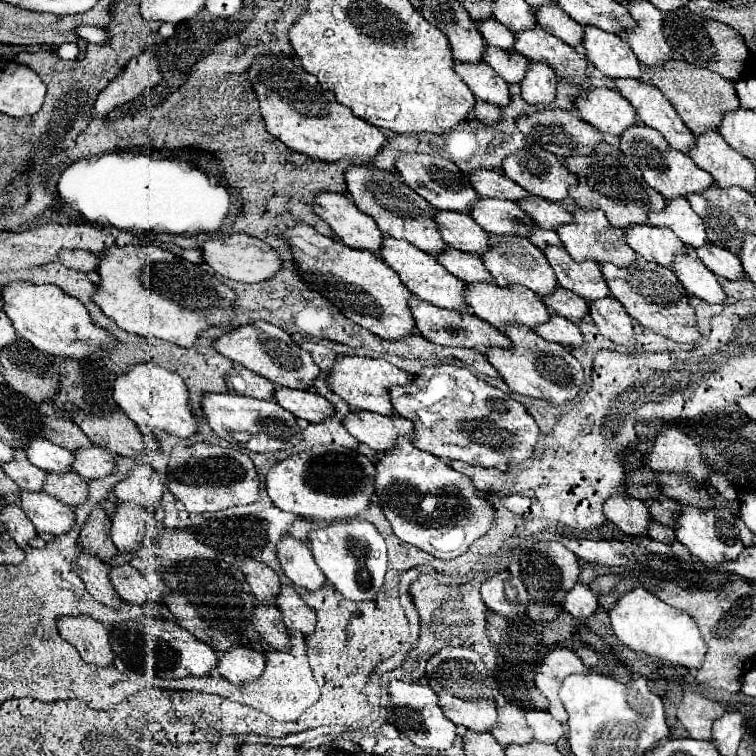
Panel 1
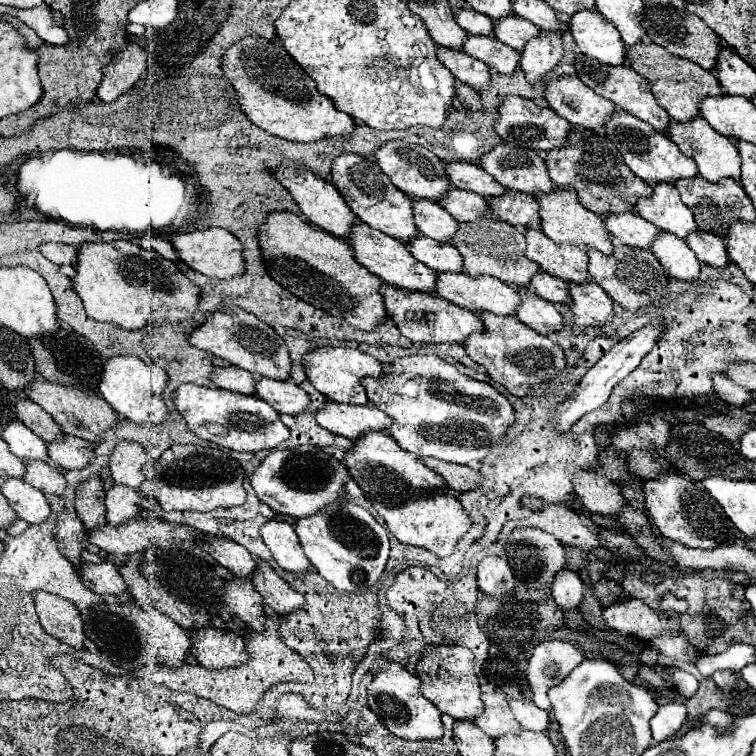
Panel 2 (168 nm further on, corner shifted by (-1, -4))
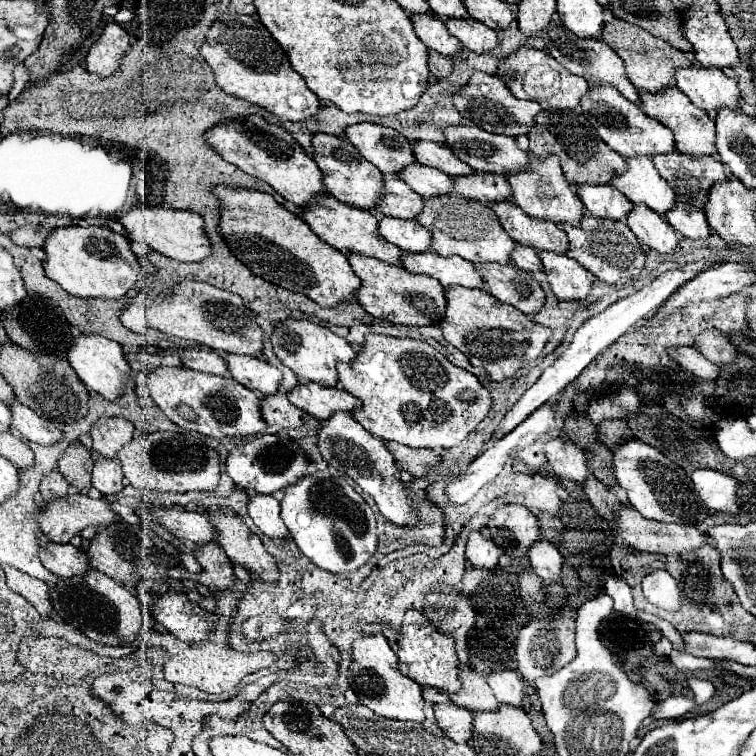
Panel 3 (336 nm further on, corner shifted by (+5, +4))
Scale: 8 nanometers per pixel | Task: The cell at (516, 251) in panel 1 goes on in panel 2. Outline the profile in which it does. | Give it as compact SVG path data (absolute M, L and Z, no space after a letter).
M475 219L475 223L459 223L451 245L463 255L463 271L467 275L491 275L507 285L527 285L539 265L525 257L525 237L509 223L497 219Z

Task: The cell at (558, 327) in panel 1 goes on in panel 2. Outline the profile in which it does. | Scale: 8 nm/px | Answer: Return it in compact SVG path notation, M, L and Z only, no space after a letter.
M517 287L517 293L521 295L521 305L517 307L515 315L525 325L533 327L541 335L549 335L553 331L563 329L563 317L551 301L529 293L527 287Z

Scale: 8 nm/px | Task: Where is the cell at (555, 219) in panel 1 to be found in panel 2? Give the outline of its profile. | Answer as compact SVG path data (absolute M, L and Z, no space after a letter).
M507 189L499 197L487 197L491 213L511 225L523 225L527 229L539 229L539 203L533 195Z

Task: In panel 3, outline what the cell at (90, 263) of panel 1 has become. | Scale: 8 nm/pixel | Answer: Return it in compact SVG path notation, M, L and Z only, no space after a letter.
M21 227L21 229L17 229L17 231L11 233L11 239L13 239L17 245L43 249L47 235L49 235L49 231L45 231L43 227Z

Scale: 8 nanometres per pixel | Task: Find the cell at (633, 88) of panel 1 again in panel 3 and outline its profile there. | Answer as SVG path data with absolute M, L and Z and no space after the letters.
M555 23L549 25L549 51L551 55L565 67L569 69L573 75L583 77L591 87L599 87L599 85L613 85L619 89L619 93L629 99L635 105L641 105L641 97L639 97L639 89L629 81L627 73L625 73L625 63L621 57L615 55L615 51L603 43L601 39L581 39L575 37L573 33L569 33L565 27L557 27Z

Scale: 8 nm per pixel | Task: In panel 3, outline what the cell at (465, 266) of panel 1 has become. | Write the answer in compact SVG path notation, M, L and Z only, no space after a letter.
M383 217L379 221L379 233L393 245L411 253L425 253L431 249L433 235L425 231L417 221L403 221L393 217Z

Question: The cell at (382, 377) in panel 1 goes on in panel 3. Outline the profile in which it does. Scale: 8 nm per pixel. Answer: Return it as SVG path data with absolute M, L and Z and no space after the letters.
M295 319L281 321L275 327L271 341L273 341L277 357L283 361L283 365L287 365L299 377L299 381L305 381L305 383L311 381L325 387L337 387L339 383L335 363L339 361L349 363L357 357L357 351L353 349L353 345L349 345L343 337L335 335L327 327L321 327L309 321L295 321Z

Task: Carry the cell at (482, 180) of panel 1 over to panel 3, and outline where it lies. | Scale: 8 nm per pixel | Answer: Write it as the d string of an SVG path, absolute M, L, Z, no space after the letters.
M417 141L413 143L413 153L417 155L417 161L427 167L435 167L451 177L461 177L461 175L473 175L475 171L457 159L453 151L445 145L439 143L427 143L427 141Z

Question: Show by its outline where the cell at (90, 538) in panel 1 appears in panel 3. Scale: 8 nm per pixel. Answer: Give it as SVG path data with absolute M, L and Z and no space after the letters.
M69 445L65 455L59 459L59 471L71 487L75 487L79 493L87 493L91 489L93 471L91 451L83 445Z

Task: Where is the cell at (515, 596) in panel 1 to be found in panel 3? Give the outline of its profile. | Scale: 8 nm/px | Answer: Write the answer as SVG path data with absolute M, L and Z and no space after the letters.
M481 533L469 535L465 555L475 569L495 569L499 561L499 549L491 539L485 539Z

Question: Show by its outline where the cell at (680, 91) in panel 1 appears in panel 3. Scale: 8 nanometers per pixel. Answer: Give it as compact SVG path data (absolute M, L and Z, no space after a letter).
M613 19L607 21L601 33L601 39L625 61L625 71L627 77L631 79L631 83L635 83L637 89L641 91L651 91L651 93L659 93L667 87L675 87L675 73L681 67L691 67L693 63L685 57L683 51L671 47L669 43L653 37L649 31L639 29L631 23L625 23L621 19Z

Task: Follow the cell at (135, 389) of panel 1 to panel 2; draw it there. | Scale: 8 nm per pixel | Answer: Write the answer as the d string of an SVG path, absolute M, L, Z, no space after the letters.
M117 355L109 357L103 363L99 391L103 399L123 417L135 423L163 423L167 417L165 403L163 403L163 387L167 381L167 373L157 365L145 365L139 357L131 355Z

